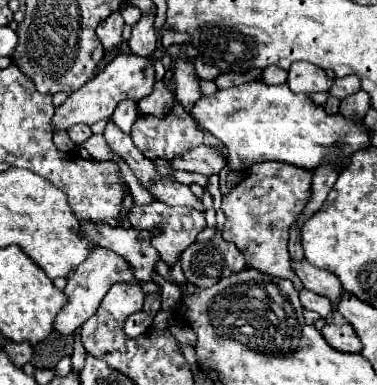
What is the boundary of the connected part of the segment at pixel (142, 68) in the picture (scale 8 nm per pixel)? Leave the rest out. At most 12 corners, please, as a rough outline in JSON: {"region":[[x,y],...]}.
{"region":[[118,54],[56,108],[52,126],[94,124],[156,82],[150,58]]}

